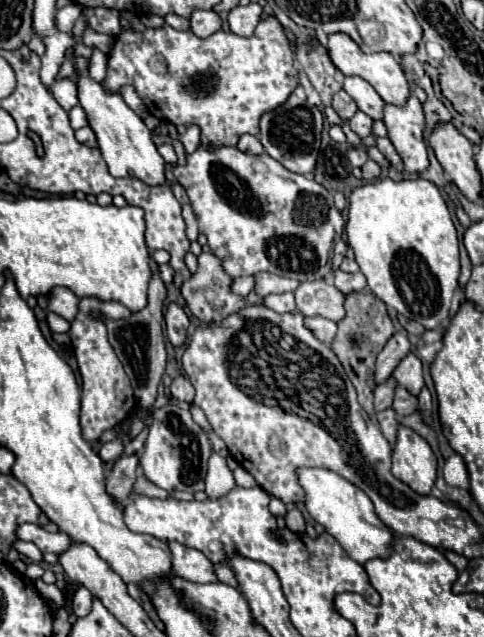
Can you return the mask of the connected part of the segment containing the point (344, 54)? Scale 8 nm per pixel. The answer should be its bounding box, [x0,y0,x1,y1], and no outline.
[326,34,412,106]

